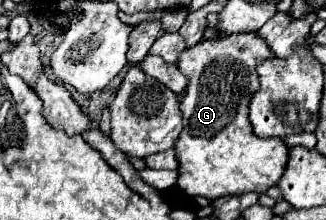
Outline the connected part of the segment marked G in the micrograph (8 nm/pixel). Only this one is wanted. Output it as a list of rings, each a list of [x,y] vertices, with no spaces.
[[[258,33],[226,35],[216,41],[206,39],[180,55],[178,69],[188,77],[188,89],[196,89],[196,95],[180,97],[184,129],[176,141],[176,157],[180,161],[176,185],[186,195],[218,199],[248,191],[266,193],[284,175],[290,147],[282,139],[256,137],[248,121],[248,101],[260,89],[256,65],[268,57],[274,57],[274,53]]]

